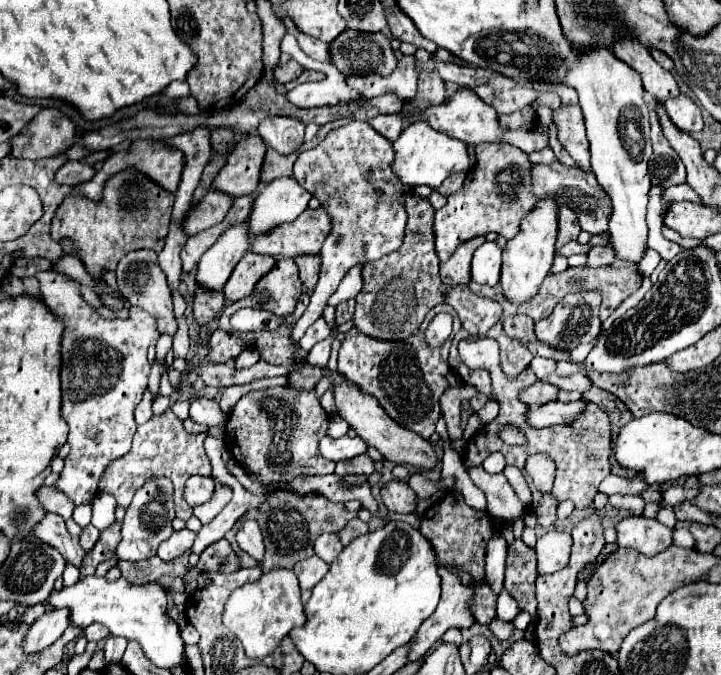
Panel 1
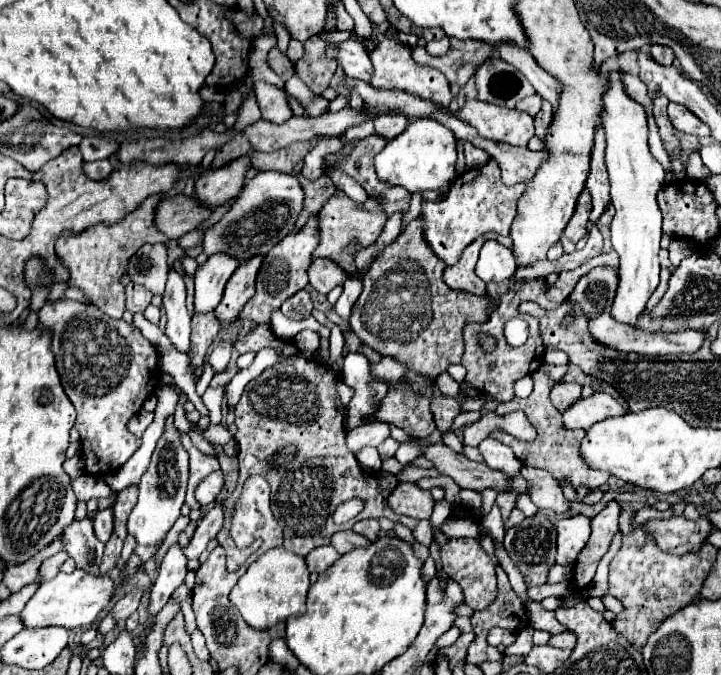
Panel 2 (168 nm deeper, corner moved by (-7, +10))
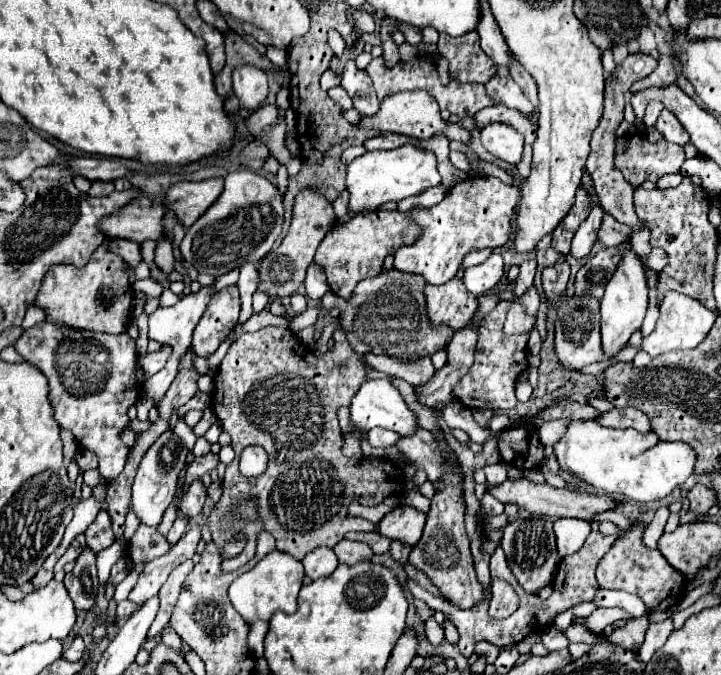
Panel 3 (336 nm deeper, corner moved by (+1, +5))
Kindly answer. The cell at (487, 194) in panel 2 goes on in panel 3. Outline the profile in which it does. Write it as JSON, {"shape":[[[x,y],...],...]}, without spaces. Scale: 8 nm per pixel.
{"shape":[[[480,174],[458,182],[446,192],[444,200],[432,208],[412,208],[410,218],[420,226],[420,238],[408,246],[400,246],[394,266],[404,272],[416,272],[430,284],[448,282],[460,268],[462,258],[472,248],[498,248],[510,238],[514,208],[522,196],[522,188],[504,184],[496,176]]]}

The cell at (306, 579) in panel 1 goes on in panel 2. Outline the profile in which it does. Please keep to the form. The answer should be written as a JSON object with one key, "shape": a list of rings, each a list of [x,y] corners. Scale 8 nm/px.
{"shape":[[[324,545],[324,547],[318,547],[318,549],[312,549],[306,557],[306,563],[308,563],[308,569],[310,571],[316,571],[316,573],[324,573],[330,565],[334,565],[336,561],[340,559],[338,551],[332,547],[332,545]]]}

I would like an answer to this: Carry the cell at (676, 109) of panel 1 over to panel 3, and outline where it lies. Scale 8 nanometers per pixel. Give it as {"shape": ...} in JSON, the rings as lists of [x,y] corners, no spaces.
{"shape":[[[662,110],[662,114],[658,116],[658,122],[656,122],[656,130],[668,142],[674,142],[674,144],[680,144],[680,146],[690,142],[688,132],[684,130],[684,126],[678,122],[678,118],[670,110]]]}

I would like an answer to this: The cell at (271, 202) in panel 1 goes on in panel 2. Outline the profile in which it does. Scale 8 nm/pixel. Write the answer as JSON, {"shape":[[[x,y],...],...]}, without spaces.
{"shape":[[[260,171],[244,183],[228,213],[206,231],[202,241],[204,253],[226,253],[238,261],[248,261],[254,255],[266,255],[294,229],[294,223],[302,211],[302,201],[304,191],[294,175],[280,171]]]}

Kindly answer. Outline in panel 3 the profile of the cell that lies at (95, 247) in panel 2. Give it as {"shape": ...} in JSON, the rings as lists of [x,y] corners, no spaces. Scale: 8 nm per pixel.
{"shape":[[[106,238],[104,244],[92,254],[90,262],[82,268],[56,264],[50,266],[44,276],[42,288],[36,296],[36,304],[48,312],[48,320],[54,320],[64,326],[98,330],[108,334],[122,334],[130,324],[130,302],[132,286],[128,282],[128,264],[108,250],[110,242],[116,238]]]}

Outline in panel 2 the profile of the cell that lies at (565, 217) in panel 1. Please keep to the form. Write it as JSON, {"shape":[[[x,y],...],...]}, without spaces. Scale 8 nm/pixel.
{"shape":[[[584,189],[584,193],[578,199],[576,211],[572,215],[572,221],[564,229],[564,237],[568,237],[572,243],[578,243],[588,233],[588,215],[590,215],[590,209],[592,209],[590,191]]]}

